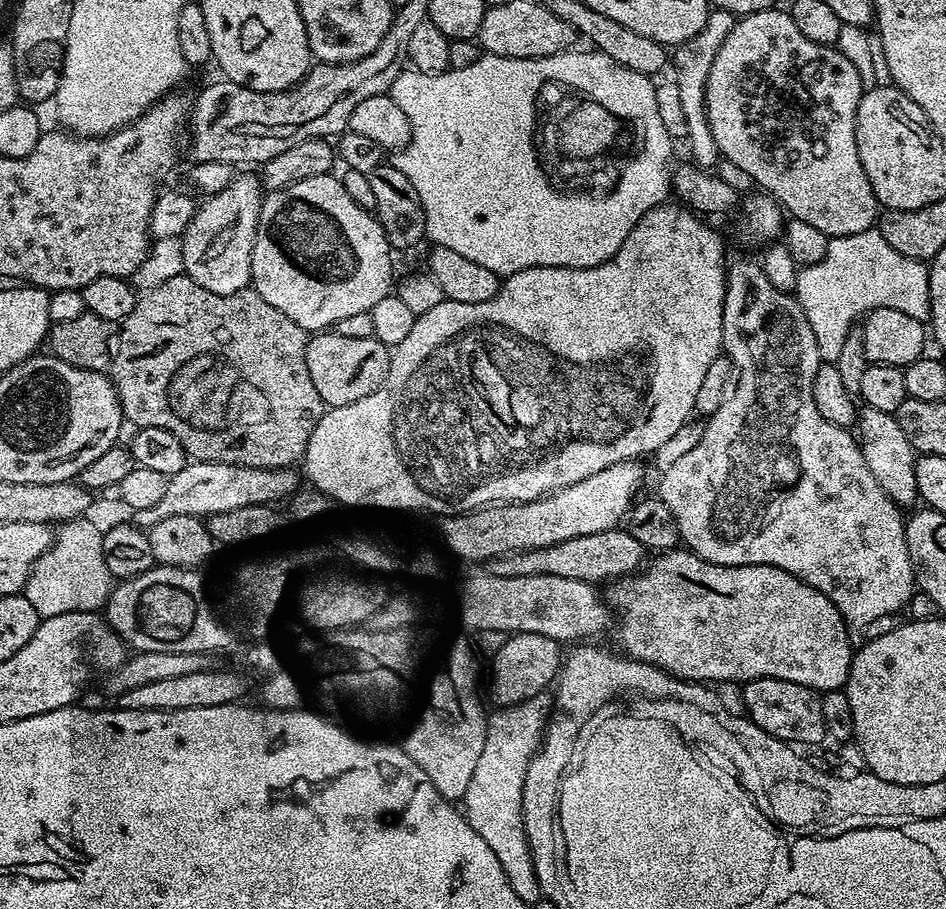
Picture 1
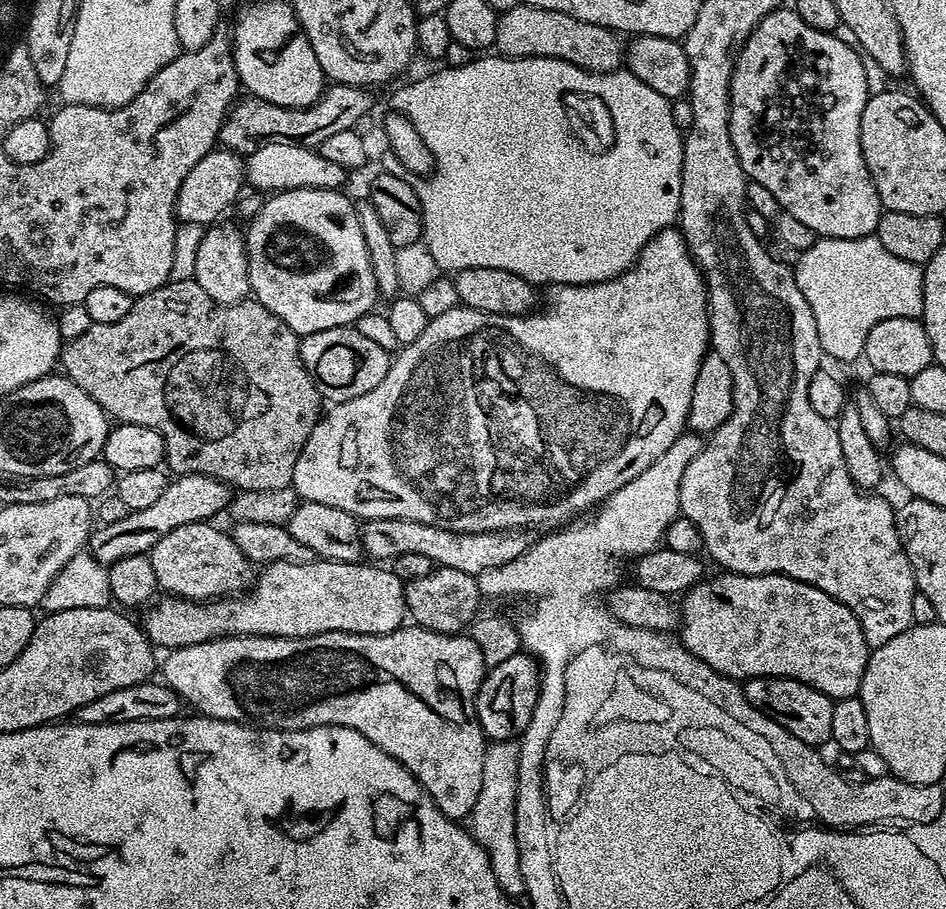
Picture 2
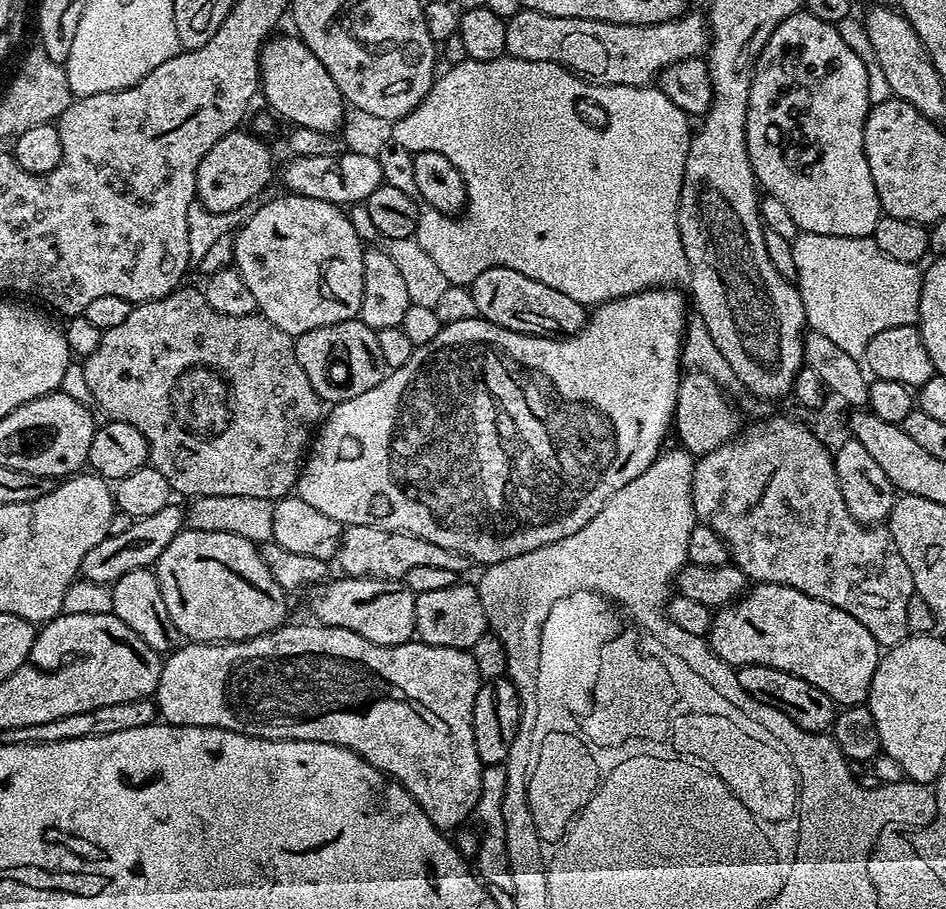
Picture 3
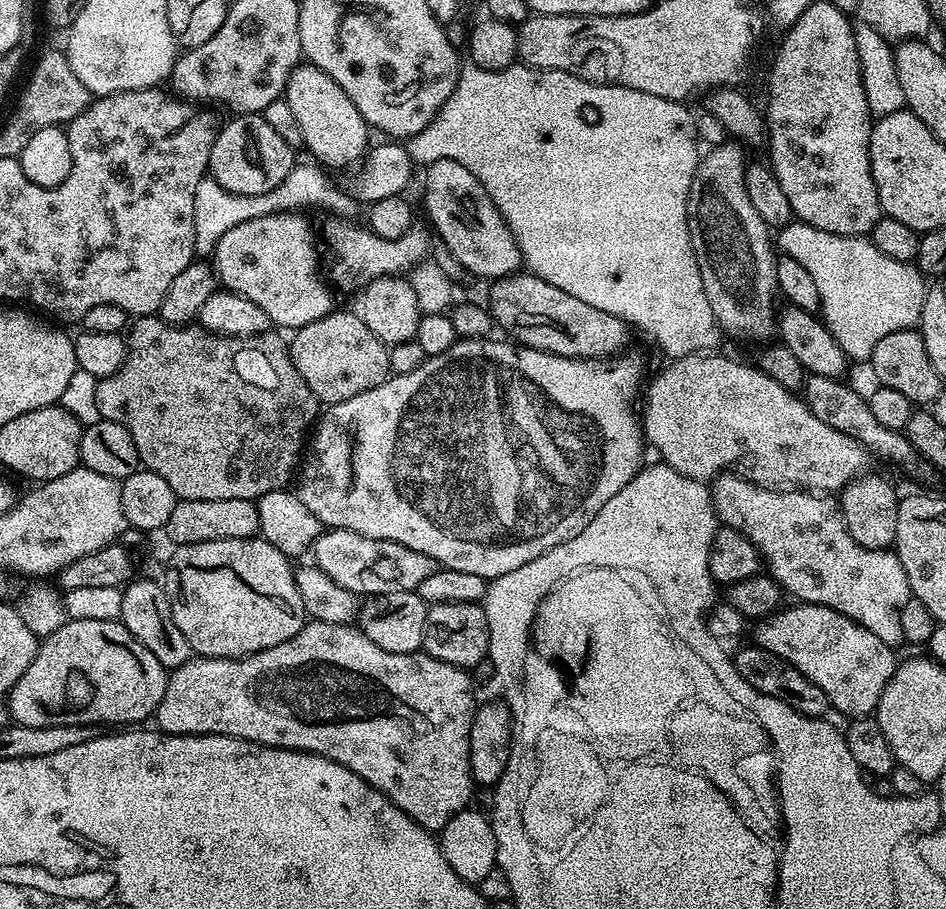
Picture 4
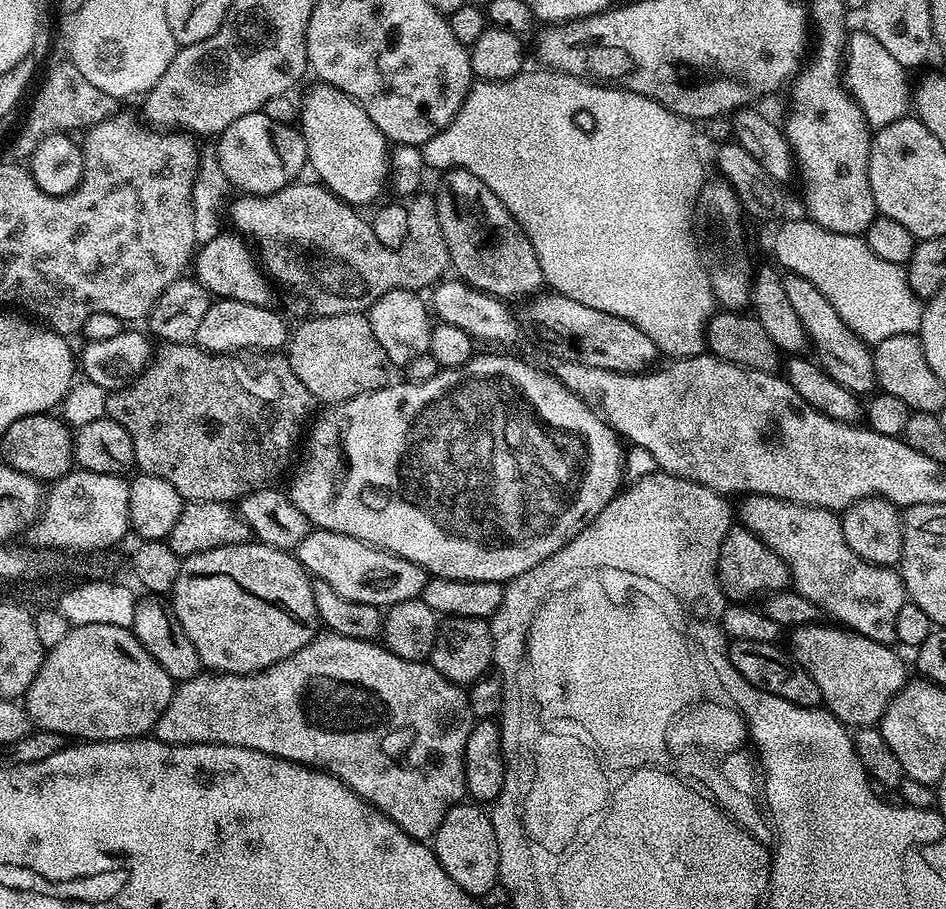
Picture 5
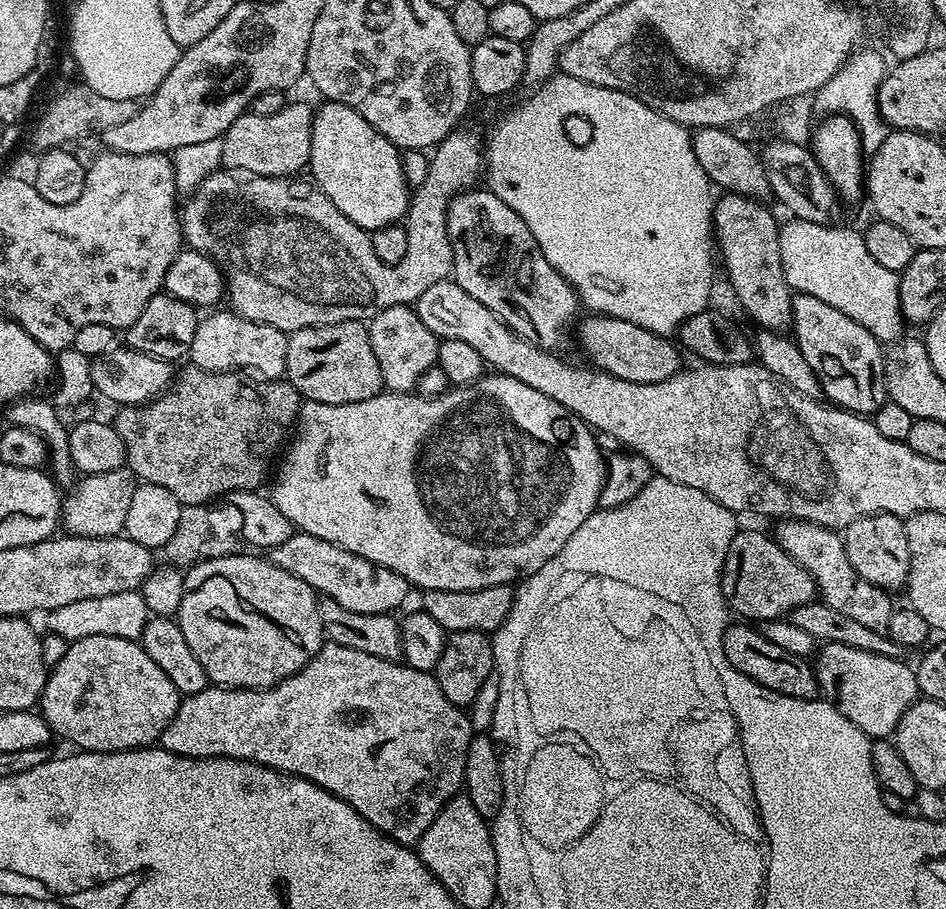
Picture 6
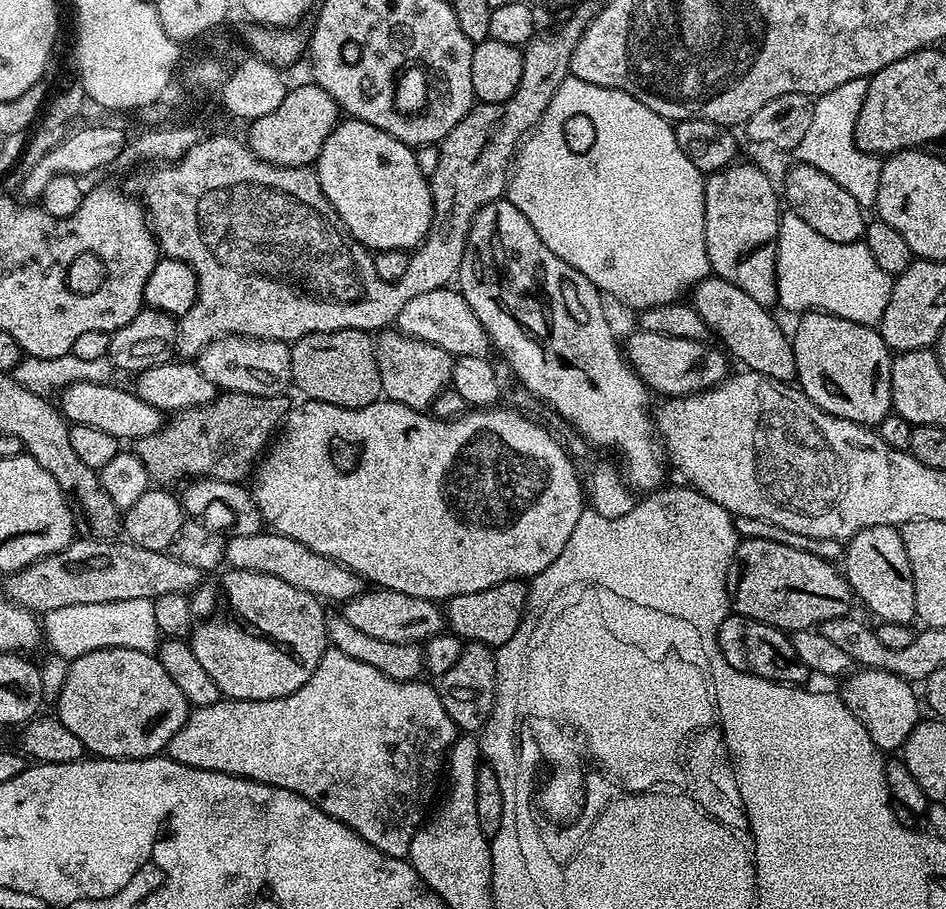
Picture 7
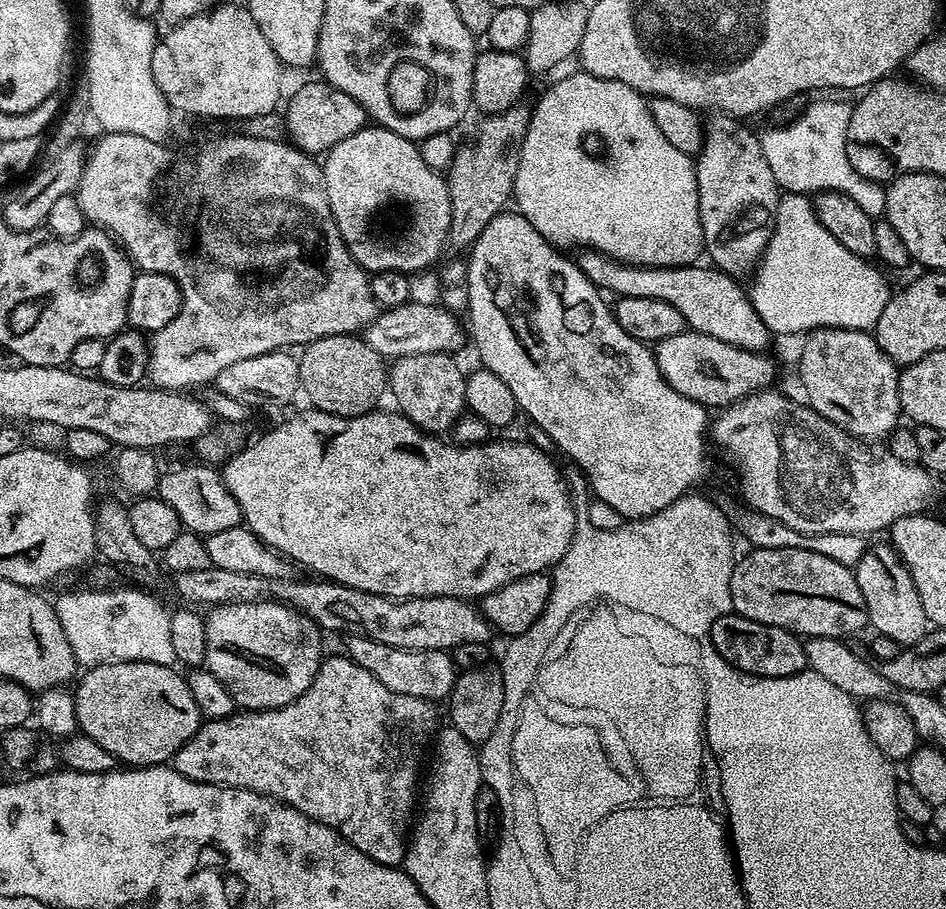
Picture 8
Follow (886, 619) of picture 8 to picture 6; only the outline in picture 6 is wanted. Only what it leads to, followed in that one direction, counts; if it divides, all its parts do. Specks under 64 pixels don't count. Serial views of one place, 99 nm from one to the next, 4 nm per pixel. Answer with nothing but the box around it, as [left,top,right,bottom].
[842,512,909,592]

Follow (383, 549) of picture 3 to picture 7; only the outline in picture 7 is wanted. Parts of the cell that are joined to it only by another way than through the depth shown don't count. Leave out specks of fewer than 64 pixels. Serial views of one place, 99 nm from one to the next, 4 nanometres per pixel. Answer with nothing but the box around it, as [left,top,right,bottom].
[224,530,366,602]

